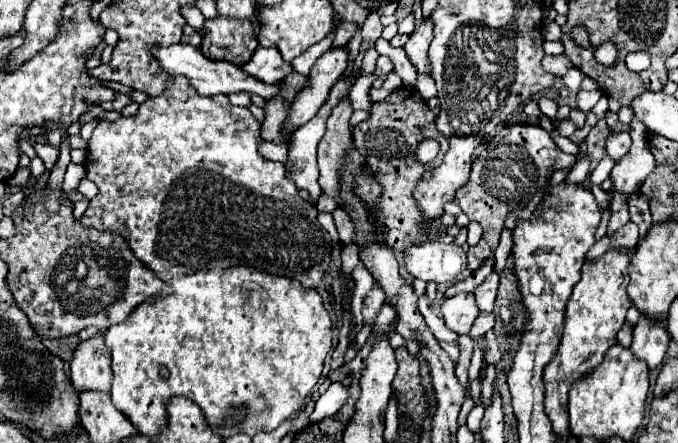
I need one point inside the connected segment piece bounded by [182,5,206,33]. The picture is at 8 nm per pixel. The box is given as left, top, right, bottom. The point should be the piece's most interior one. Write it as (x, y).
(194, 18)

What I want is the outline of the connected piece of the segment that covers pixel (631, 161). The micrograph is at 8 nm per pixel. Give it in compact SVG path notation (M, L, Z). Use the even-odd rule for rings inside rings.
M632 119L632 143L634 151L628 151L612 169L610 181L616 191L622 191L626 195L632 195L642 187L646 177L656 169L656 159L648 151L648 141L646 141L646 127Z

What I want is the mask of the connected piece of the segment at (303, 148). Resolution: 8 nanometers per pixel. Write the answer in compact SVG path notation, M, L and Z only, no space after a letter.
M338 81L328 101L320 107L316 117L302 125L298 133L292 135L288 143L288 161L286 165L286 177L290 177L298 189L306 189L314 199L320 197L320 185L318 185L318 165L316 165L316 147L326 131L326 119L332 111L332 107L340 101L342 95L346 95L350 85L346 81Z

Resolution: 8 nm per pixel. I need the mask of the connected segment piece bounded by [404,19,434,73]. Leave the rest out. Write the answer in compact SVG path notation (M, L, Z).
M430 19L424 21L422 27L420 27L420 31L412 33L410 39L408 39L408 43L404 45L404 51L408 53L408 59L412 61L412 65L414 65L420 73L430 73L430 63L428 63L426 53L428 53L430 41L432 41L432 37L434 37L432 29L434 29L432 21L430 21Z

